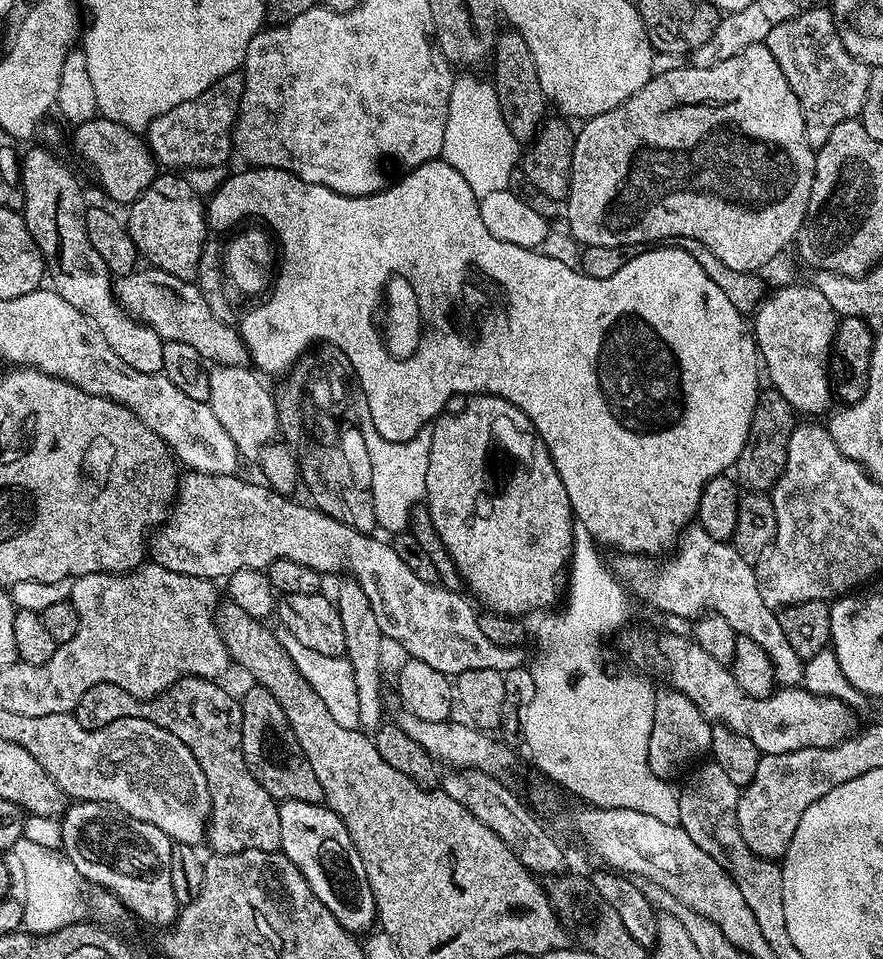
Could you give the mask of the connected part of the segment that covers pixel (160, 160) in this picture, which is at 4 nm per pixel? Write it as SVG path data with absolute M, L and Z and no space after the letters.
M237 70L218 78L210 90L198 94L174 110L166 110L146 129L146 143L156 163L164 170L191 170L193 168L218 168L227 165L228 155L233 155L232 130L244 93L244 74Z

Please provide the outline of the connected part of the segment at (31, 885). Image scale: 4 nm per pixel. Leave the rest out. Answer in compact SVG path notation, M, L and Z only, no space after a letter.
M23 838L10 850L20 863L24 875L23 927L32 934L51 934L61 932L67 924L83 921L84 908L80 905L80 888L74 866L63 851L55 848L34 846L34 842Z

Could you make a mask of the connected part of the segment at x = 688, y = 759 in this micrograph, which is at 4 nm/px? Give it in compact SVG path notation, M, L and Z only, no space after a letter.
M675 690L667 691L656 692L654 726L648 747L648 764L654 775L665 778L675 778L674 776L680 775L683 777L693 765L703 761L709 755L713 725L704 717L702 710L698 710L698 706L690 702L690 698L686 698L686 694Z

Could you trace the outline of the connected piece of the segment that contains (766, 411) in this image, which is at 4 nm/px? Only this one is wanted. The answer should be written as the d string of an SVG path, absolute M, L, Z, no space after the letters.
M768 386L756 399L754 418L750 422L750 434L742 454L738 454L734 465L734 479L741 489L749 492L768 492L775 488L782 470L786 466L786 454L790 446L790 434L798 423L797 413L793 412L790 402L782 398L775 388Z

